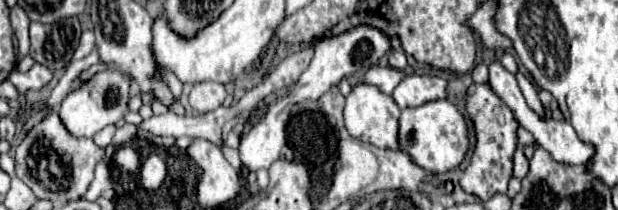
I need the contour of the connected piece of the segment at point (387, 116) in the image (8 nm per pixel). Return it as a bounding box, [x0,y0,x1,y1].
[344,84,400,150]

